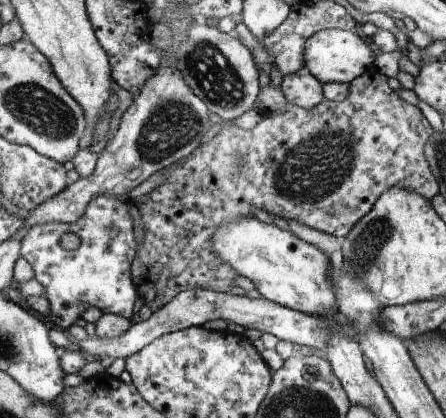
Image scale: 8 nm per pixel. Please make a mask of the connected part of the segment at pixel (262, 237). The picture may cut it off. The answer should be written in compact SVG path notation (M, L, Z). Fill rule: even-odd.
M254 216L223 223L215 234L216 252L242 276L255 284L265 299L305 312L309 315L330 315L338 312L335 284L330 279L328 255L275 224L260 222Z

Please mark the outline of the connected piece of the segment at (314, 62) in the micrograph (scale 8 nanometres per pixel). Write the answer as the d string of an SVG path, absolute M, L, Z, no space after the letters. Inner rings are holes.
M322 29L307 38L303 48L304 71L315 75L323 84L340 83L347 85L368 69L374 67L371 47L353 31Z

